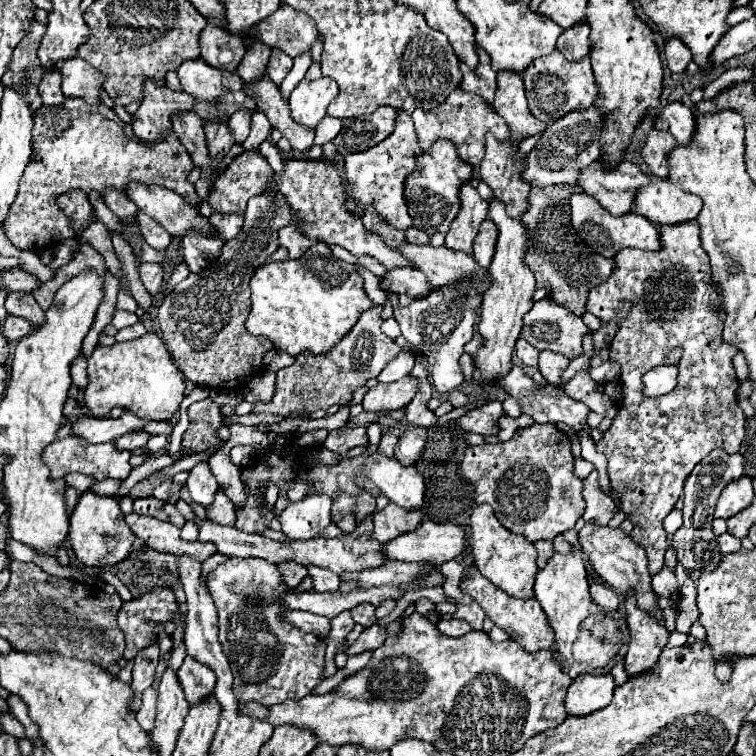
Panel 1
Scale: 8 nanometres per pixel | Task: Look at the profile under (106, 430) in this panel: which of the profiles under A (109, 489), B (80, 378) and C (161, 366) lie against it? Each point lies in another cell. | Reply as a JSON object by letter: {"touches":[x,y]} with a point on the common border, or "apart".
{"A":"apart","B":"apart","C":{"touches":[137,416]}}

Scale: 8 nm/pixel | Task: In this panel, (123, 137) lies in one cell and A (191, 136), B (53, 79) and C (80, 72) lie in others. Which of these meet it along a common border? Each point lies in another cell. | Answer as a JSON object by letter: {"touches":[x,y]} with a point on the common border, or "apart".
{"A":{"touches":[183,145]},"B":{"touches":[52,106]},"C":{"touches":[83,98]}}

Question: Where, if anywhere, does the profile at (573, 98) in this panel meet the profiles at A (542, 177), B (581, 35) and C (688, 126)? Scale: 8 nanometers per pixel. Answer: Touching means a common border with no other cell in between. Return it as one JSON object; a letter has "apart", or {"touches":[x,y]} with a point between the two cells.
{"A":{"touches":[569,112]},"B":{"touches":[566,58]},"C":"apart"}

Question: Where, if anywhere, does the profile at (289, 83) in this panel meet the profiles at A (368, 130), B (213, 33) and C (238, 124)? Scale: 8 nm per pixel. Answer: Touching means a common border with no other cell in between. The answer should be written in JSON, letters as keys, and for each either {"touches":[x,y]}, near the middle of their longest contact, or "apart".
{"A":"apart","B":"apart","C":"apart"}

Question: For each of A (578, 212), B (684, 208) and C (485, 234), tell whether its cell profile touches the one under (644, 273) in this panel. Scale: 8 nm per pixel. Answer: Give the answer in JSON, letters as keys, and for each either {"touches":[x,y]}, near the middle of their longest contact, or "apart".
{"A":{"touches":[643,249]},"B":{"touches":[676,223]},"C":"apart"}

